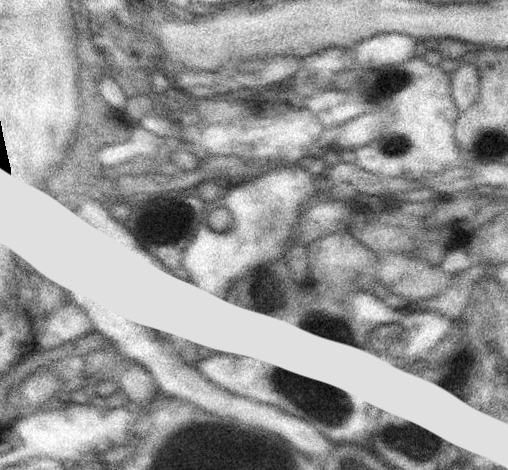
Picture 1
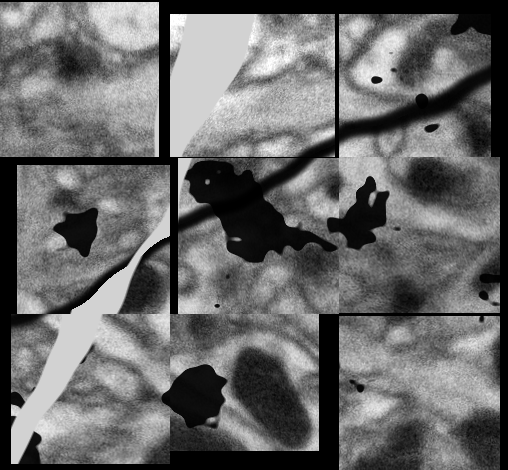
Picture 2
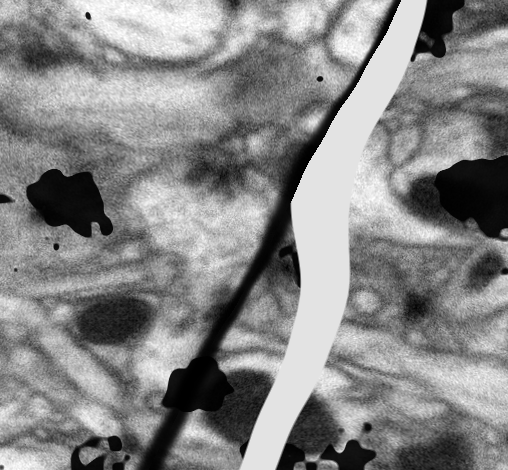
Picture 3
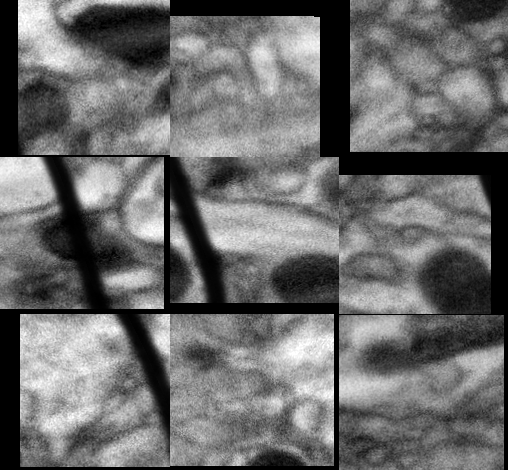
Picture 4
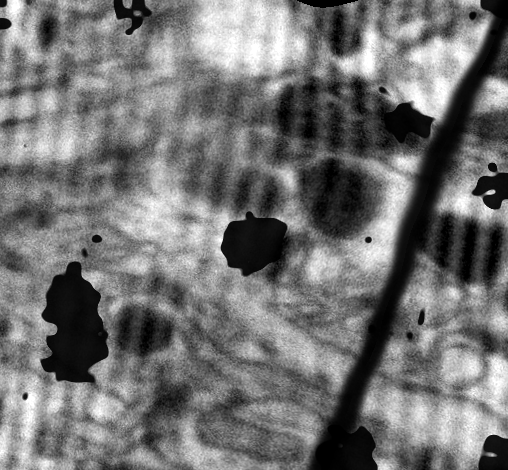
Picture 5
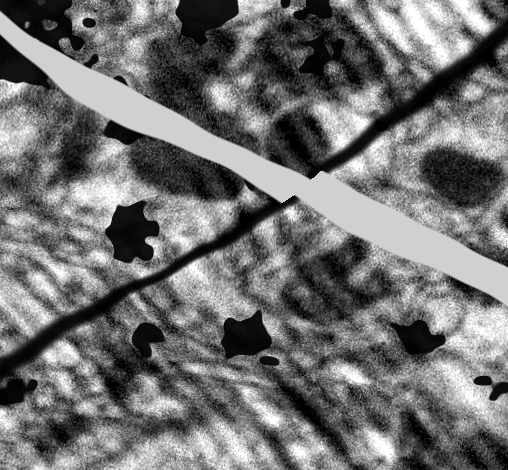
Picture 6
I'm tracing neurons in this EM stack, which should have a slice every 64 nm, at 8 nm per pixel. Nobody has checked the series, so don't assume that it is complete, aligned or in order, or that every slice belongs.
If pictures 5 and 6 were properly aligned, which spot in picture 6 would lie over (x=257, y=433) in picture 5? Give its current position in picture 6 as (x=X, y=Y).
(x=203, y=386)

